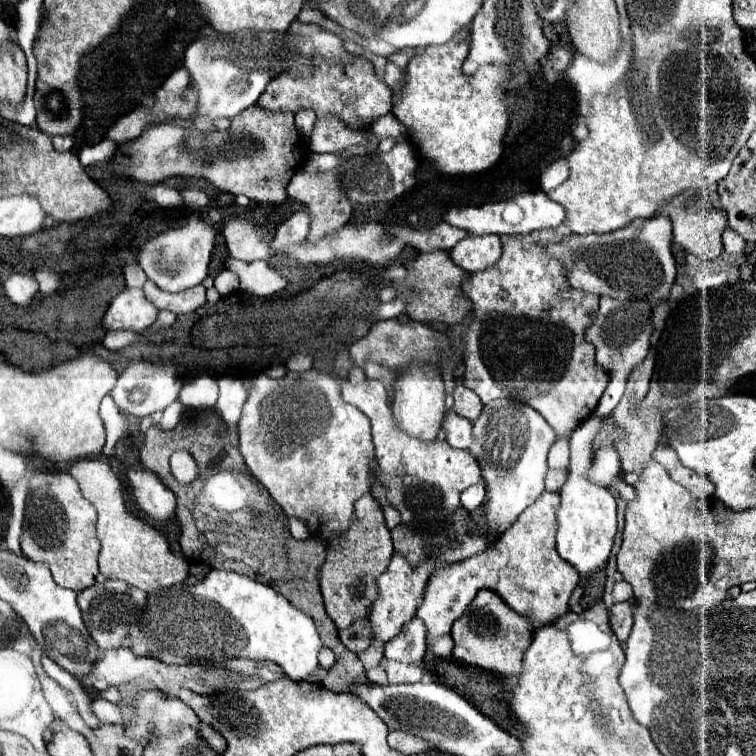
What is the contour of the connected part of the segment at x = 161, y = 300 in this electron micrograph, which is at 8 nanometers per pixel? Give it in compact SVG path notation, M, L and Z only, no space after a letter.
M147 280L143 290L159 310L171 310L175 314L187 314L187 312L197 310L199 306L203 306L203 298L205 298L203 284L199 284L195 288L189 288L181 294L167 294L167 292L159 290L153 282Z

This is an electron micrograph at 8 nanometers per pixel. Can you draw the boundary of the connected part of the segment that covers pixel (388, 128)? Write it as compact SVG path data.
M387 114L387 116L381 116L379 120L373 122L373 132L377 138L387 138L387 136L393 136L395 140L403 142L407 140L407 132L405 128L395 120L393 114Z

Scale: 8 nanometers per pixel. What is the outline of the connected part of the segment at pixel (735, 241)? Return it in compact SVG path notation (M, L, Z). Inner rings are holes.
M729 226L723 232L723 248L729 254L743 254L745 252L745 240L741 240L741 236L737 236L733 230L729 230Z

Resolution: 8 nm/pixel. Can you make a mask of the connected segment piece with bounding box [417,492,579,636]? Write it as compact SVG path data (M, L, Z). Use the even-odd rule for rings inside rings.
M543 492L487 550L433 572L427 582L423 602L417 608L417 616L427 626L427 636L447 634L481 588L497 592L509 608L521 616L527 616L533 632L553 624L565 612L569 612L571 594L579 582L579 576L571 564L565 564L565 560L557 556L555 550L557 506L559 494Z

